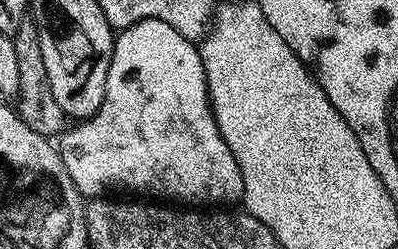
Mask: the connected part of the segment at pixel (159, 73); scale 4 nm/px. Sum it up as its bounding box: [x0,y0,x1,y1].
[59,20,243,206]

